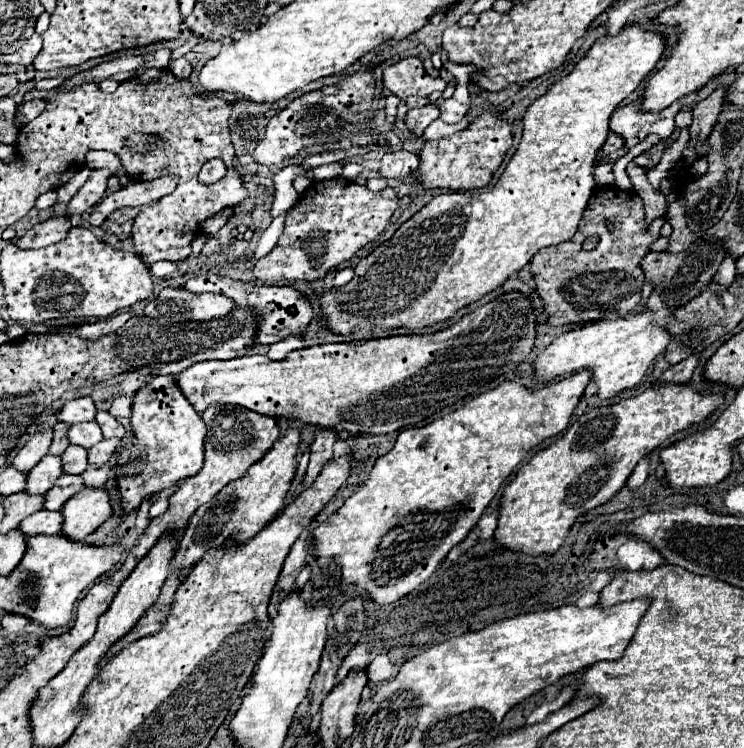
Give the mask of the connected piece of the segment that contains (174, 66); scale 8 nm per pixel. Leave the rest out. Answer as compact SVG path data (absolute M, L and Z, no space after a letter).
M177 58L177 60L171 60L169 62L169 70L175 74L175 76L189 76L191 74L191 64L185 60L185 58Z

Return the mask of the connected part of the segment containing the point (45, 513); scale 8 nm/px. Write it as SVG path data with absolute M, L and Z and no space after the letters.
M39 510L31 516L27 516L19 530L25 532L25 536L37 536L37 534L57 534L63 528L63 516L61 512L51 510Z

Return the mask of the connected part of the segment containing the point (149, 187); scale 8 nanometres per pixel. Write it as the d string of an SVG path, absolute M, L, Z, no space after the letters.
M165 176L151 182L131 182L117 192L109 192L89 214L89 222L99 226L109 214L125 206L149 206L177 186L177 176Z

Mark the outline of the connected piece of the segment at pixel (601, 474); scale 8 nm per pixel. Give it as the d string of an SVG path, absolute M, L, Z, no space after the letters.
M663 382L635 398L581 414L561 438L539 450L505 486L495 530L497 544L525 554L553 554L563 544L575 518L611 500L643 456L671 434L703 422L723 400L723 394L697 392L691 384Z

